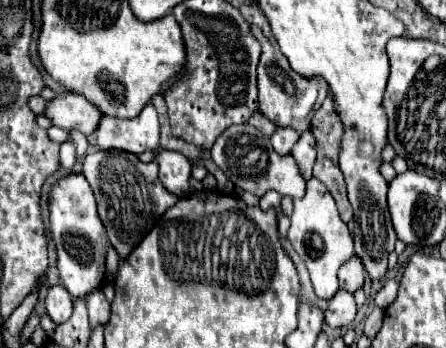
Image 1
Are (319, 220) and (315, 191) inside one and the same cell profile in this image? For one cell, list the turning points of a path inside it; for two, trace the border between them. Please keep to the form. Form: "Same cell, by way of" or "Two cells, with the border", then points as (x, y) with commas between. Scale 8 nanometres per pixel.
Same cell, by way of (314, 206)

